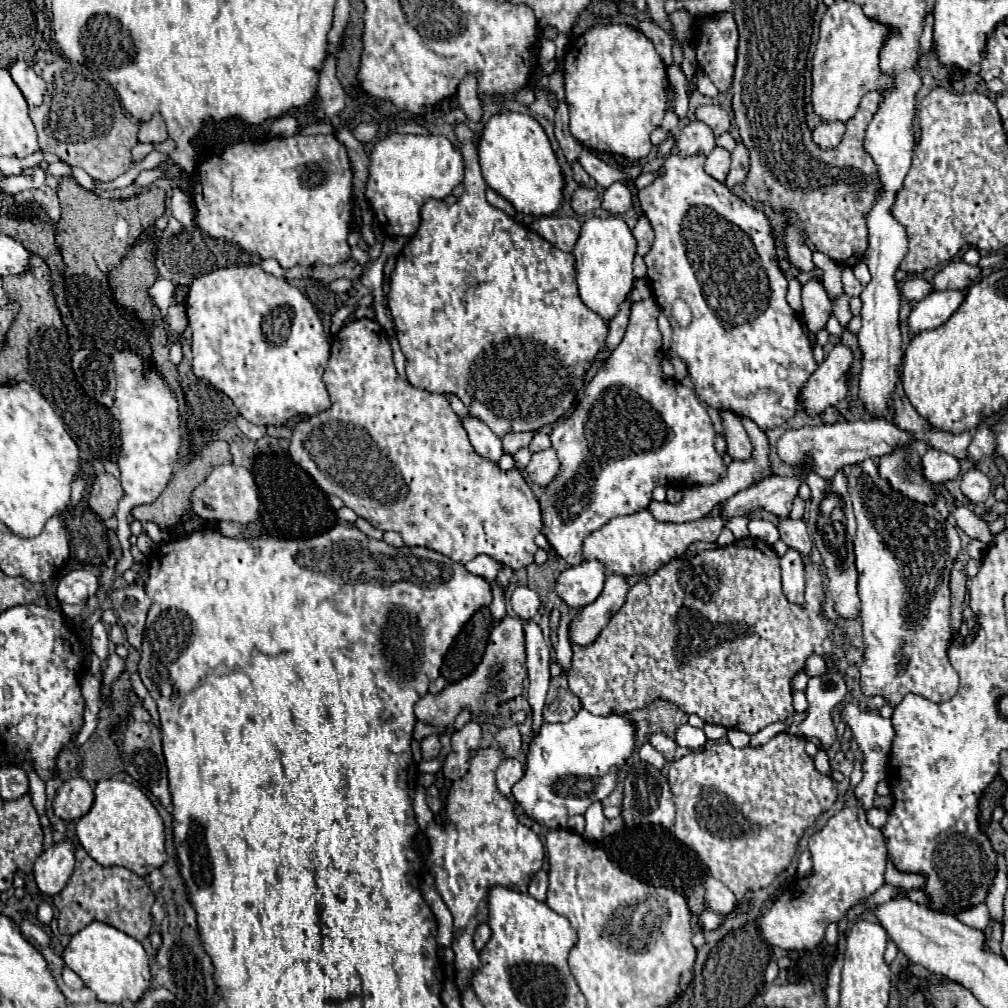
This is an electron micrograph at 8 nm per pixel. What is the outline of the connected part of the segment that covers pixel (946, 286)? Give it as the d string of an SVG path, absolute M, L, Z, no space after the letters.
M950 262L946 264L932 280L932 290L960 290L966 292L966 288L976 280L976 276L980 274L978 266L968 266L966 262Z

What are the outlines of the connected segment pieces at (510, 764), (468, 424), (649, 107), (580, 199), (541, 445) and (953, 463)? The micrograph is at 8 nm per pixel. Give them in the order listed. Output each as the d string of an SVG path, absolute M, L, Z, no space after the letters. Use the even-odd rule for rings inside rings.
M508 758L500 764L500 768L496 770L496 782L498 782L498 790L512 800L512 786L524 776L524 766L516 760L516 758Z
M462 418L462 422L464 422L464 428L470 436L474 450L482 458L486 458L490 462L498 462L500 456L504 454L502 452L502 440L484 422L480 422L476 418Z
M608 24L608 26L594 26L582 38L574 42L570 54L564 58L564 90L566 90L566 104L570 110L570 132L572 136L590 150L596 152L610 152L628 158L630 162L642 160L650 154L650 134L654 128L660 126L664 112L666 112L666 66L654 44L636 28Z
M580 186L580 188L574 192L572 208L574 208L576 214L588 214L588 212L596 210L600 204L602 204L602 192L598 192L598 190L594 190L594 188Z
M538 432L538 434L534 434L534 438L532 438L532 442L530 442L528 448L530 448L532 454L550 448L550 438L548 438L548 434L546 434L546 432Z
M928 448L928 452L922 456L922 476L930 484L942 484L954 480L958 472L960 472L960 462L946 452Z

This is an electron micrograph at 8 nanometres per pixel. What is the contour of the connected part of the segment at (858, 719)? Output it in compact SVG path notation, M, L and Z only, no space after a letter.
M846 704L844 708L844 722L852 728L854 738L858 740L860 752L862 752L862 770L864 770L864 778L862 782L856 786L856 796L864 802L864 808L872 808L874 806L874 796L876 796L876 784L880 780L886 778L886 768L888 768L888 758L890 758L890 748L892 742L896 738L896 730L892 726L892 720L882 718L880 714L872 714L872 712L864 712L858 708L858 704Z

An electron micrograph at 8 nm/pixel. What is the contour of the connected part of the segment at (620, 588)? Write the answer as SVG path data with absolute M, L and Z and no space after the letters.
M610 576L596 602L578 610L576 616L570 620L568 624L570 642L578 646L590 646L606 628L608 620L624 606L628 588L630 584L626 578Z

